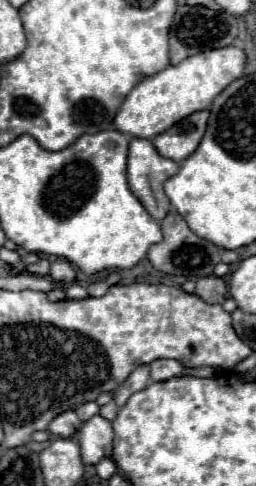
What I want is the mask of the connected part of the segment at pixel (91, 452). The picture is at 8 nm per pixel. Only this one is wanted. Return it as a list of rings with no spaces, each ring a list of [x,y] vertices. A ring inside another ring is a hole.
[[[93,416],[79,430],[79,446],[85,464],[97,464],[103,458],[111,458],[113,430],[111,422],[103,416]]]

